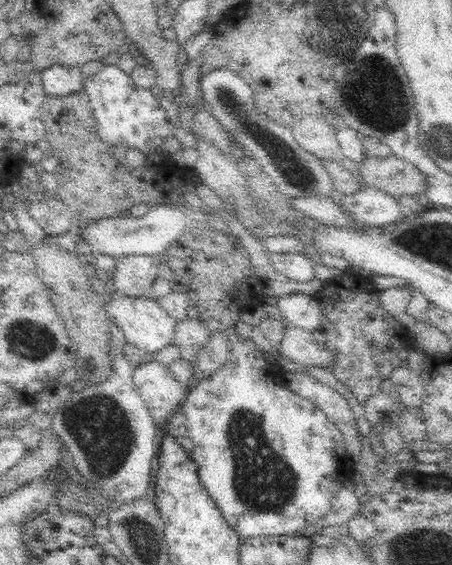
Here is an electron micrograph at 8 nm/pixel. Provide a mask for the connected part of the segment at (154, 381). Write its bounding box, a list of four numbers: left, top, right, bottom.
[134,358,187,422]

